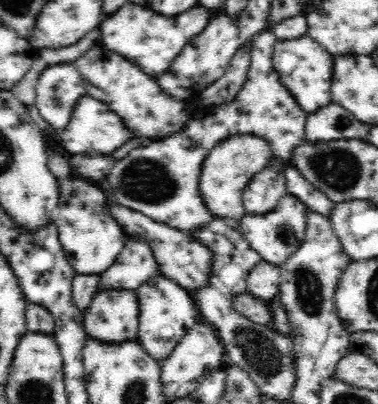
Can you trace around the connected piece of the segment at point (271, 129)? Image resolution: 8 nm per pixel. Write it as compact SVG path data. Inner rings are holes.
M260 32L253 37L247 79L237 100L211 109L211 113L202 117L200 123L191 120L180 132L134 148L115 161L115 167L105 179L105 188L117 203L143 213L160 224L184 232L195 231L215 218L203 204L198 185L204 161L220 141L240 135L261 137L269 144L275 157L281 157L287 165L293 149L305 140L308 115L279 82L279 74L273 70L271 53L275 41L277 38L271 32Z

